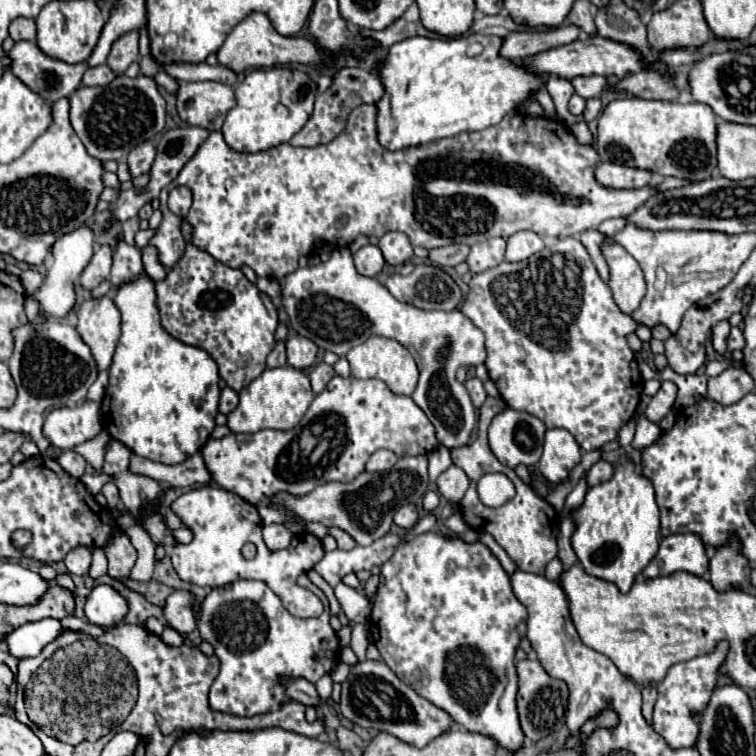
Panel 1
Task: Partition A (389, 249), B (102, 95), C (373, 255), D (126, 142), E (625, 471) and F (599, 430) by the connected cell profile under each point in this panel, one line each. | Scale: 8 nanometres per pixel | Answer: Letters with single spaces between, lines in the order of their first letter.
A
B D
C
E
F

